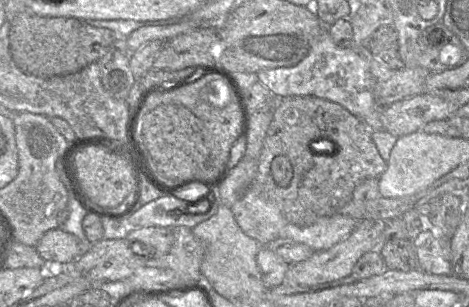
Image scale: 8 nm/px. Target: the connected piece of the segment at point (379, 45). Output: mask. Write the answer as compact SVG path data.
M383 24L366 40L370 54L393 71L404 68L398 51L398 32L393 24Z

